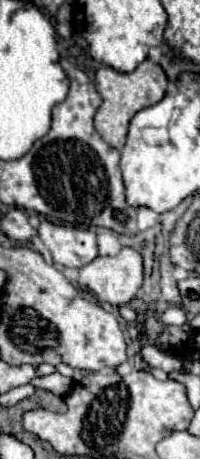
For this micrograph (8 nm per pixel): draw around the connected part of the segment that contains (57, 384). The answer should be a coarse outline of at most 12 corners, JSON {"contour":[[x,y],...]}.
{"contour":[[60,373],[34,377],[34,387],[46,389],[58,397],[66,397],[72,379]]}

